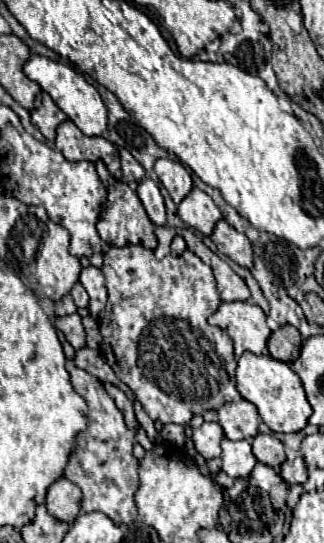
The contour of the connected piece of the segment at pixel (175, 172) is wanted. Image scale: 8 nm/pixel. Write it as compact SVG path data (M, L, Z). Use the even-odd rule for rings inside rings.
M169 158L157 160L155 174L159 176L161 184L167 188L167 192L173 198L175 204L179 204L193 188L189 170L181 162L177 162L177 160L169 160Z

